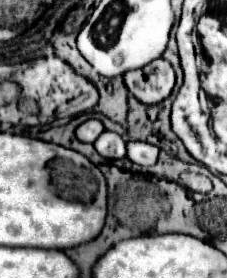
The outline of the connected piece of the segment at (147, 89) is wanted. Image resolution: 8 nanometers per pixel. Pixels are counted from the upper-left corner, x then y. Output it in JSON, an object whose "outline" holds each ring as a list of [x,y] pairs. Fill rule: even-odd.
{"outline":[[[156,58],[144,68],[126,72],[124,82],[130,94],[134,94],[142,104],[158,104],[170,96],[176,76],[168,60]]]}

